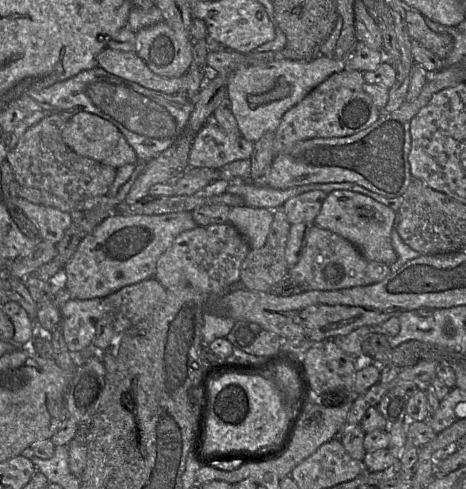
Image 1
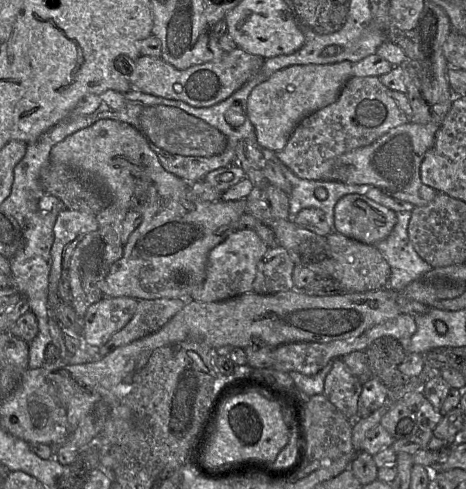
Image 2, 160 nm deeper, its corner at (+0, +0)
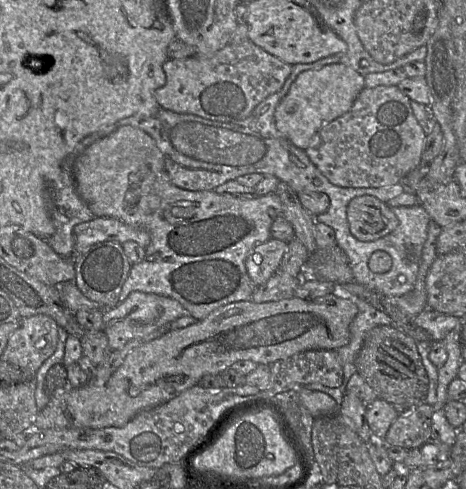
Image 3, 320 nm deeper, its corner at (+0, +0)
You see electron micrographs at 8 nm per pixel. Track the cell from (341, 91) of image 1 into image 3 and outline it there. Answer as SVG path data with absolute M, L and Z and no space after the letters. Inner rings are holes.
M376 86L373 88L365 87L359 93L355 99L351 109L344 115L336 118L335 120L324 125L311 139L308 147L305 149L305 152L311 162L319 169L319 171L327 178L327 180L333 185L345 188L379 188L394 184L402 183L404 178L411 172L413 169L422 164L422 153L425 146L426 134L423 128L419 125L416 120L412 108L411 108L411 99L406 96L397 86Z

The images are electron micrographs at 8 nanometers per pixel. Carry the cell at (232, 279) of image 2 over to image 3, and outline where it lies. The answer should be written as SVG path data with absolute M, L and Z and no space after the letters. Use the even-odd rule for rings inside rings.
M269 239L257 245L247 256L247 273L256 287L264 284L278 269L288 242Z

